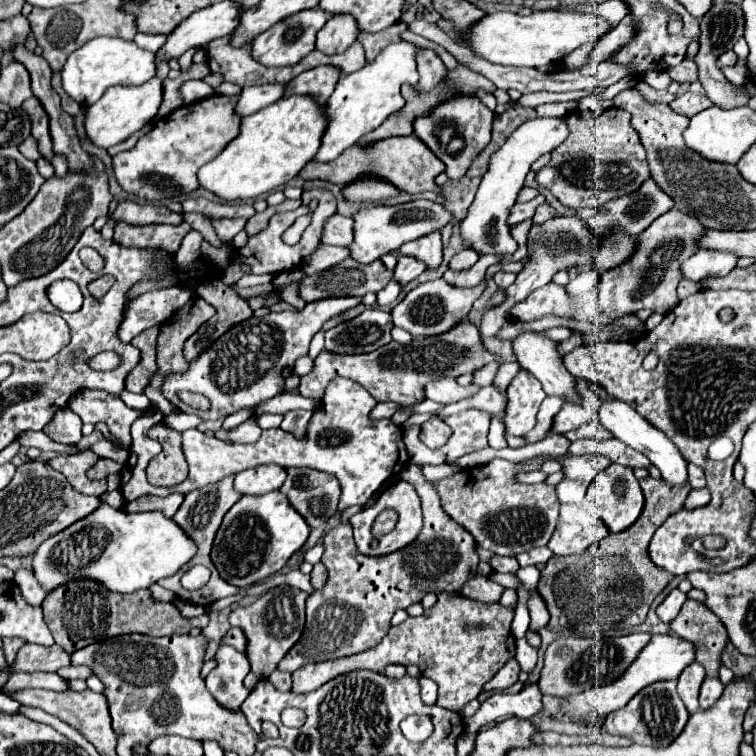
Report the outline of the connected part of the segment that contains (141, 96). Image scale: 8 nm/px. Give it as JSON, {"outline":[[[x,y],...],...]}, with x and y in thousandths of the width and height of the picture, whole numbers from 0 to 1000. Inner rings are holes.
{"outline":[[[204,102],[204,104],[198,104],[188,112],[177,112],[177,115],[151,112],[151,115],[140,118],[140,123],[114,147],[116,181],[122,184],[122,189],[127,194],[135,194],[135,197],[143,197],[143,194],[169,184],[175,176],[185,173],[193,163],[198,163],[206,155],[212,136],[214,136],[214,126],[217,126],[217,118],[214,118],[212,102]]]}

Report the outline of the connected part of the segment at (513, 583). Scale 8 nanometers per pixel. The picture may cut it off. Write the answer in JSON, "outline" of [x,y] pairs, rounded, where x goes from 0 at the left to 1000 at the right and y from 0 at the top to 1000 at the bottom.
{"outline":[[[653,758],[648,761],[656,771],[661,771],[664,776],[675,776],[675,779],[685,779],[688,776],[688,769],[683,761],[664,761],[664,758]]]}

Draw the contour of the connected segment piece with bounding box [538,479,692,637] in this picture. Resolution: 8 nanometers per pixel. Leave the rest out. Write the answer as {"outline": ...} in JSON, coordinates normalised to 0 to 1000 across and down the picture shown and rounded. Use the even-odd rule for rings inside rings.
{"outline":[[[849,634],[847,636],[849,652],[852,652],[852,673],[847,679],[847,684],[841,687],[841,692],[836,692],[831,700],[825,700],[823,705],[807,705],[802,713],[796,713],[796,724],[794,721],[783,721],[783,726],[778,726],[770,734],[751,734],[751,737],[730,737],[722,750],[717,753],[717,763],[712,769],[712,784],[720,790],[725,808],[728,808],[728,824],[725,832],[728,835],[746,835],[754,832],[757,837],[765,837],[767,843],[788,843],[788,837],[802,837],[810,832],[831,832],[831,829],[841,829],[847,824],[852,824],[857,806],[865,795],[868,787],[876,784],[876,779],[889,769],[889,758],[870,753],[857,734],[857,718],[862,713],[862,708],[868,705],[868,700],[897,673],[902,673],[905,660],[910,655],[910,649],[915,647],[913,642],[886,642],[876,634]]]}

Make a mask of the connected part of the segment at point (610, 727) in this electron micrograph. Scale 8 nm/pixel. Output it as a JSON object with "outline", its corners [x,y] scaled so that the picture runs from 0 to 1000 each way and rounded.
{"outline":[[[870,901],[844,914],[833,930],[799,954],[799,964],[810,972],[823,972],[847,985],[886,985],[905,964],[910,940],[894,917],[894,901]]]}

